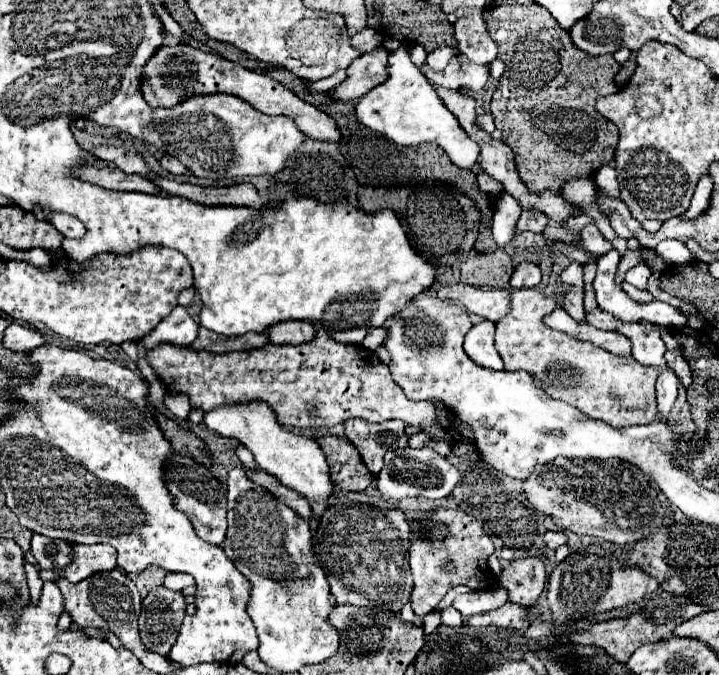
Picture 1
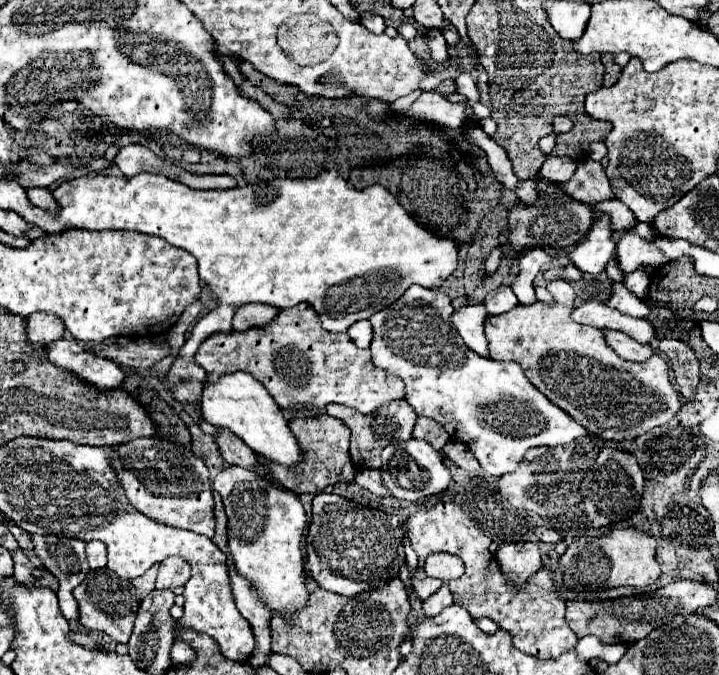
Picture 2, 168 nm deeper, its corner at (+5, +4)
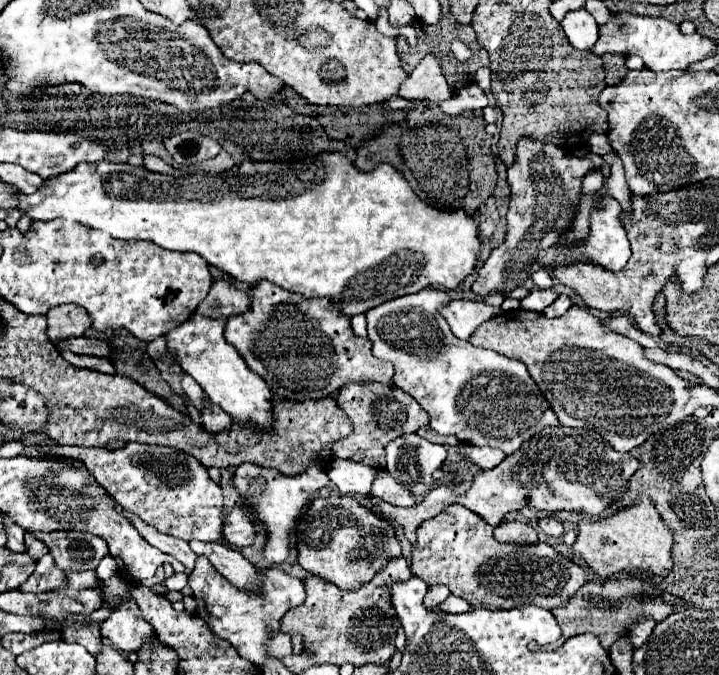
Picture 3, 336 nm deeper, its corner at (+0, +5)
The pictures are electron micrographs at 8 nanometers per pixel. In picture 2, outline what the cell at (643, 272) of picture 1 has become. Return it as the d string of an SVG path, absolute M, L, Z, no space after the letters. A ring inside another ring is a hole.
M633 227L627 229L627 233L619 239L619 263L625 273L635 271L639 265L651 265L659 267L665 265L669 259L665 253L655 245L655 241L645 241L643 237L631 233Z

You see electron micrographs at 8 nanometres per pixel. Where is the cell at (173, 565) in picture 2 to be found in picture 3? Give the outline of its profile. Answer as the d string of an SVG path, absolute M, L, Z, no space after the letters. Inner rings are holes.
M184 573L174 574L172 578L166 578L166 580L164 580L164 586L166 586L168 590L182 590L186 584L188 584L188 576Z

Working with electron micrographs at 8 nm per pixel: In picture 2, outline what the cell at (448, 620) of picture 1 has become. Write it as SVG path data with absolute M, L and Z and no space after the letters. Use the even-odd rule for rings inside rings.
M443 585L439 591L435 591L429 599L425 599L423 601L423 613L425 615L429 615L429 617L433 617L433 615L439 615L445 607L449 607L451 605L451 601L453 601L453 597L451 597L451 591L449 591L449 587L447 585Z

